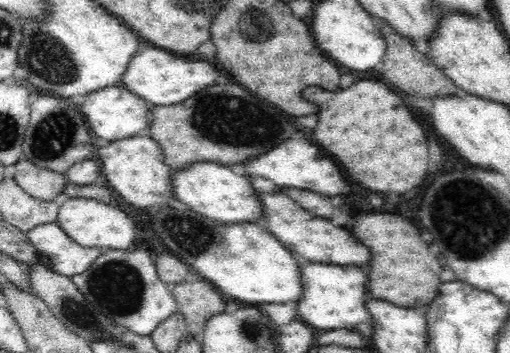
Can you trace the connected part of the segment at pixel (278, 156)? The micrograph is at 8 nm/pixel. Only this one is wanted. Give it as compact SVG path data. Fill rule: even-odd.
M289 139L285 145L275 145L269 153L261 153L261 157L253 157L244 165L245 174L248 177L260 175L273 181L275 185L283 187L295 187L297 189L317 191L321 195L341 195L349 191L349 181L343 177L341 169L325 155L319 151L317 145L309 145L305 139Z

